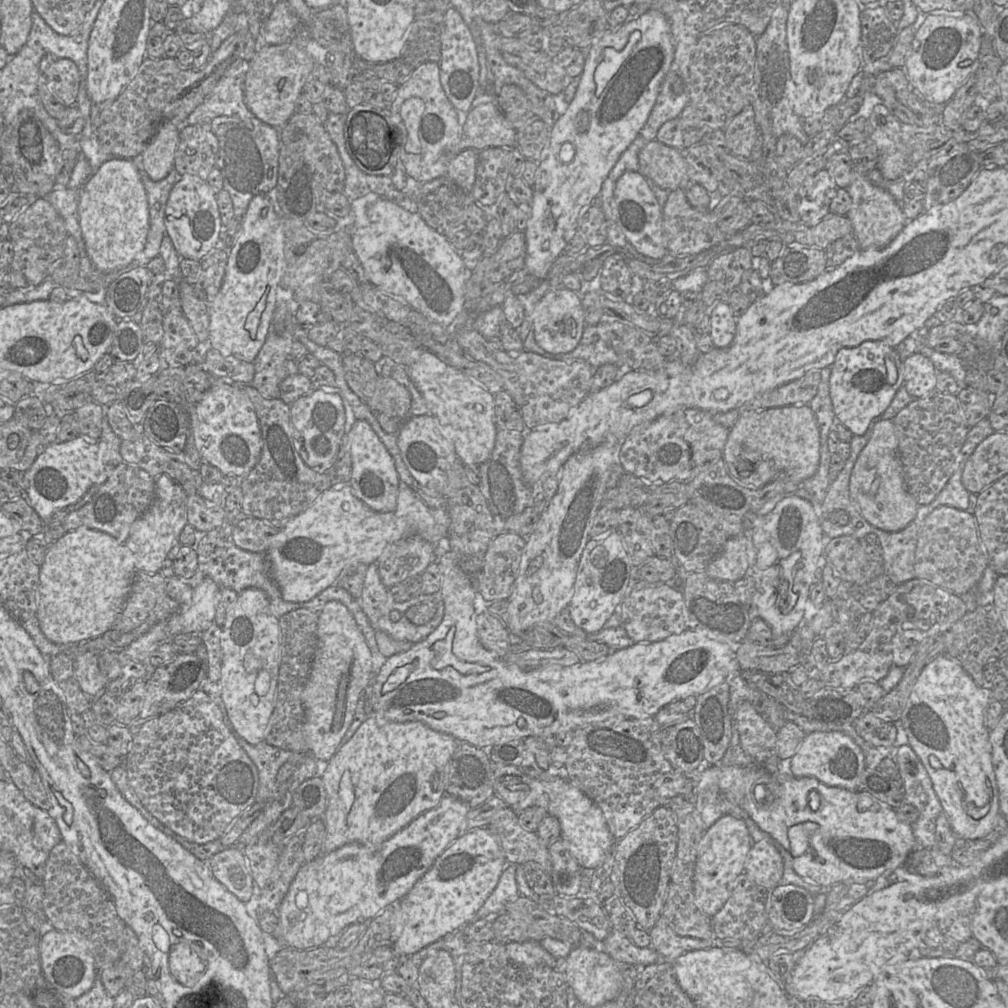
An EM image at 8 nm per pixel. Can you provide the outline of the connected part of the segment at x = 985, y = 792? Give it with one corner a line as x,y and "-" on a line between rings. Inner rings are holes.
940,654
921,670
900,717
908,745
924,766
953,832
962,839
991,837
1000,813
989,742
990,730
985,726
985,709
989,701
994,700
988,697
989,692
991,690
977,686
957,660

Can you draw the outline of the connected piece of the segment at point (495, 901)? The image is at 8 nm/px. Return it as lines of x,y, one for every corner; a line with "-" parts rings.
506,864
497,886
478,910
473,921
503,911
509,903
514,902
521,896
515,876
516,867
517,865

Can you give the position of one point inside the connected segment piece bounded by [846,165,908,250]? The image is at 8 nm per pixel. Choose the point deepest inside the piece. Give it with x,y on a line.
876,218

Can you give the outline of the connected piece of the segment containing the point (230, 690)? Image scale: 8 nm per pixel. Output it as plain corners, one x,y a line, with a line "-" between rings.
248,588
229,607
221,636
220,685
228,717
236,732
248,743
265,741
275,704
281,660
279,618
269,609
266,593

